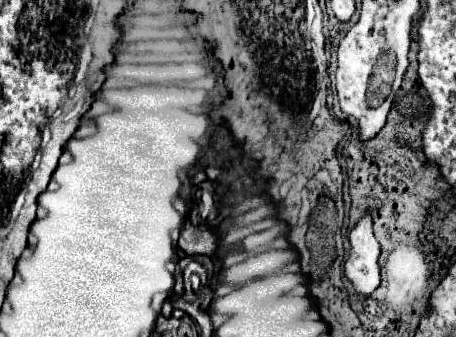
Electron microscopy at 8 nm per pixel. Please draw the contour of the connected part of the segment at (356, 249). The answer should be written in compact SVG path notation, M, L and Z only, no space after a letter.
M366 212L350 230L350 256L344 262L344 274L354 284L358 294L372 294L380 284L380 244L372 232L372 216Z

